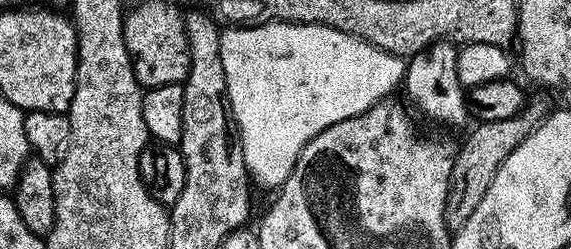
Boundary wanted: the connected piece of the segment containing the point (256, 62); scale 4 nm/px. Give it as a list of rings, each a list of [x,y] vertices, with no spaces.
[[[260,23],[257,25],[234,25],[222,31],[220,41],[220,57],[224,61],[224,77],[226,78],[226,98],[230,105],[230,114],[237,126],[238,137],[242,140],[242,152],[246,169],[250,172],[251,180],[255,184],[263,183],[266,187],[281,188],[283,181],[290,176],[296,165],[298,155],[324,129],[344,121],[348,117],[356,117],[364,113],[369,107],[375,107],[387,98],[386,95],[394,86],[399,86],[400,80],[406,74],[406,63],[399,56],[390,55],[389,52],[376,45],[357,39],[355,35],[349,35],[343,31],[337,31],[331,27],[325,27],[319,23]]]

